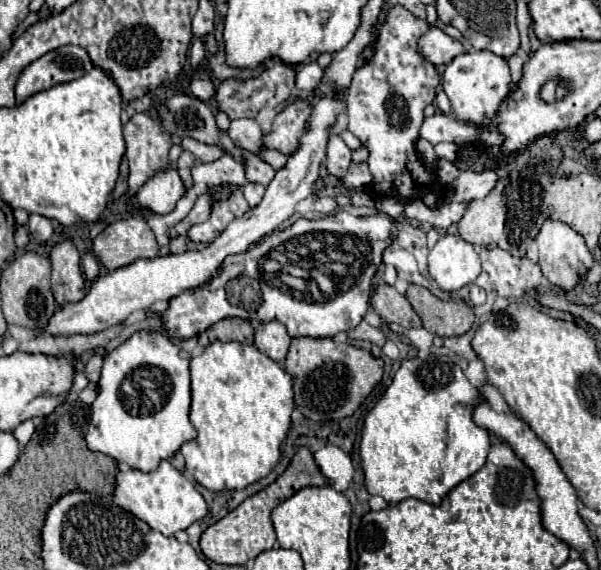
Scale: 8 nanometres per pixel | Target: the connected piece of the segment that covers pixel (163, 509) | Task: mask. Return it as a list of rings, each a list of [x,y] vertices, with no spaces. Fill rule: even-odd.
[[[161,461],[159,467],[151,473],[143,473],[137,469],[121,469],[117,473],[117,487],[113,493],[113,501],[125,511],[145,521],[151,529],[161,531],[167,537],[175,535],[177,531],[185,531],[189,525],[201,521],[209,513],[203,495],[169,461]]]

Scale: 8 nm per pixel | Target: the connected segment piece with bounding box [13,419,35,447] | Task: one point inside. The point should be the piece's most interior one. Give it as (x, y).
(25, 430)

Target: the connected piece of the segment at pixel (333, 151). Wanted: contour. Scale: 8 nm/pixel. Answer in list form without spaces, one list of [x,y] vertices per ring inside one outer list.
[[[339,135],[329,137],[327,145],[327,171],[335,177],[343,177],[351,165],[351,149],[343,143]]]

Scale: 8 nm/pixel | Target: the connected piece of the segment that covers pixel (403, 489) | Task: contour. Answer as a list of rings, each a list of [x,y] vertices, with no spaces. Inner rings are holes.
[[[431,355],[429,359],[405,359],[393,377],[393,383],[367,413],[361,433],[361,465],[365,469],[365,487],[371,495],[381,495],[387,503],[403,499],[419,499],[439,505],[443,497],[461,481],[475,475],[487,461],[491,449],[489,431],[477,427],[473,411],[485,401],[479,387],[475,387],[463,373],[461,365],[449,355]]]

